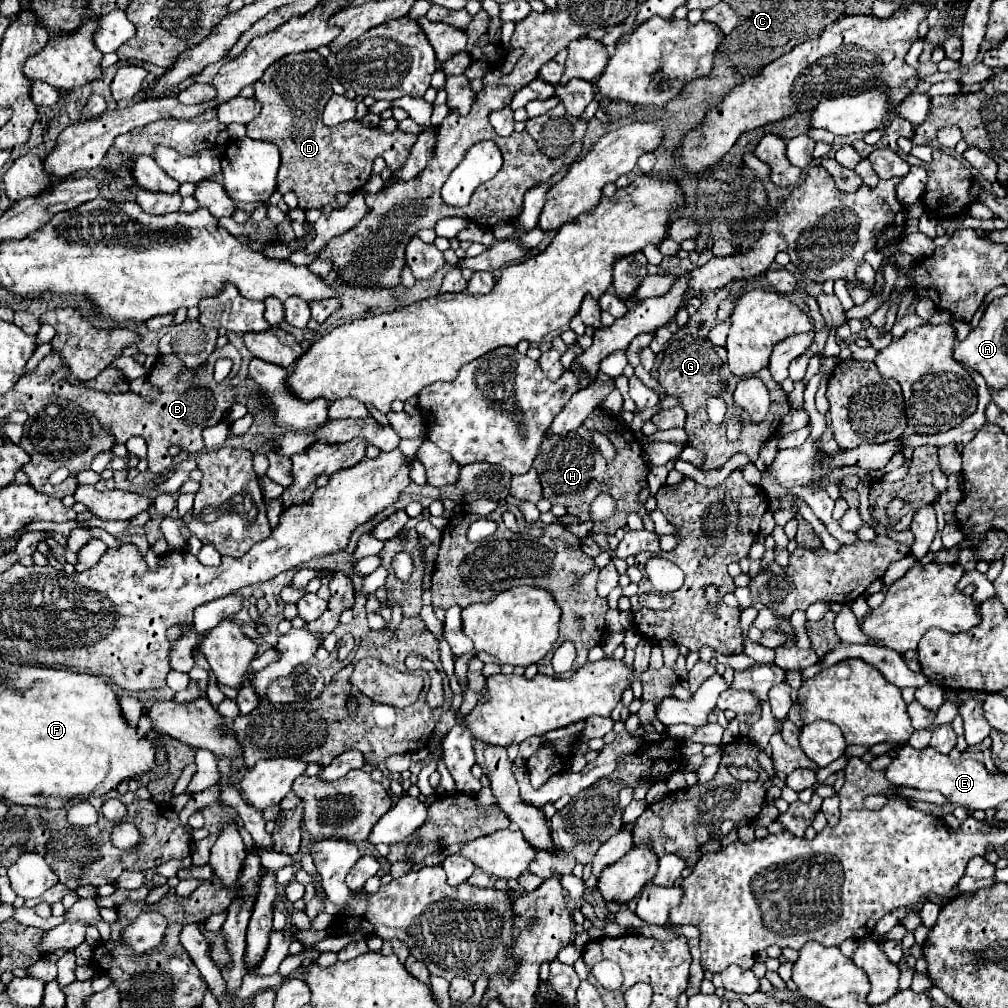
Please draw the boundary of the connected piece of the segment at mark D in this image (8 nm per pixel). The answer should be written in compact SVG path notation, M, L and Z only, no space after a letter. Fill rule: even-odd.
M313 50L283 56L253 84L255 100L261 104L261 114L247 124L247 136L273 142L281 150L277 190L281 194L293 190L299 198L301 210L331 204L335 192L359 190L371 176L375 156L383 156L391 172L401 168L409 148L417 140L417 136L405 132L395 130L387 134L381 128L361 126L356 119L337 126L325 126L321 114L333 94L331 84L333 74L327 60Z

